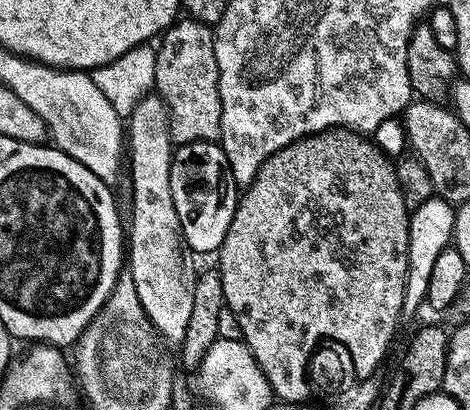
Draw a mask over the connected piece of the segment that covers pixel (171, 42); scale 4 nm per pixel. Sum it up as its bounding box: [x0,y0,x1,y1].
[155,19,222,145]

